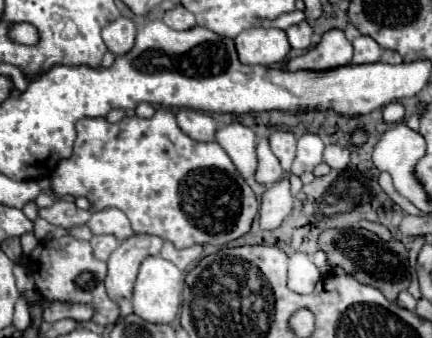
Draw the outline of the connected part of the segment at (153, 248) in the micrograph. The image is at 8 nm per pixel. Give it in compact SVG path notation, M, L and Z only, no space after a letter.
M133 235L129 239L123 239L107 261L109 267L105 277L107 295L111 295L111 299L115 301L131 299L139 265L143 263L145 257L159 255L161 245L163 239L155 235Z

